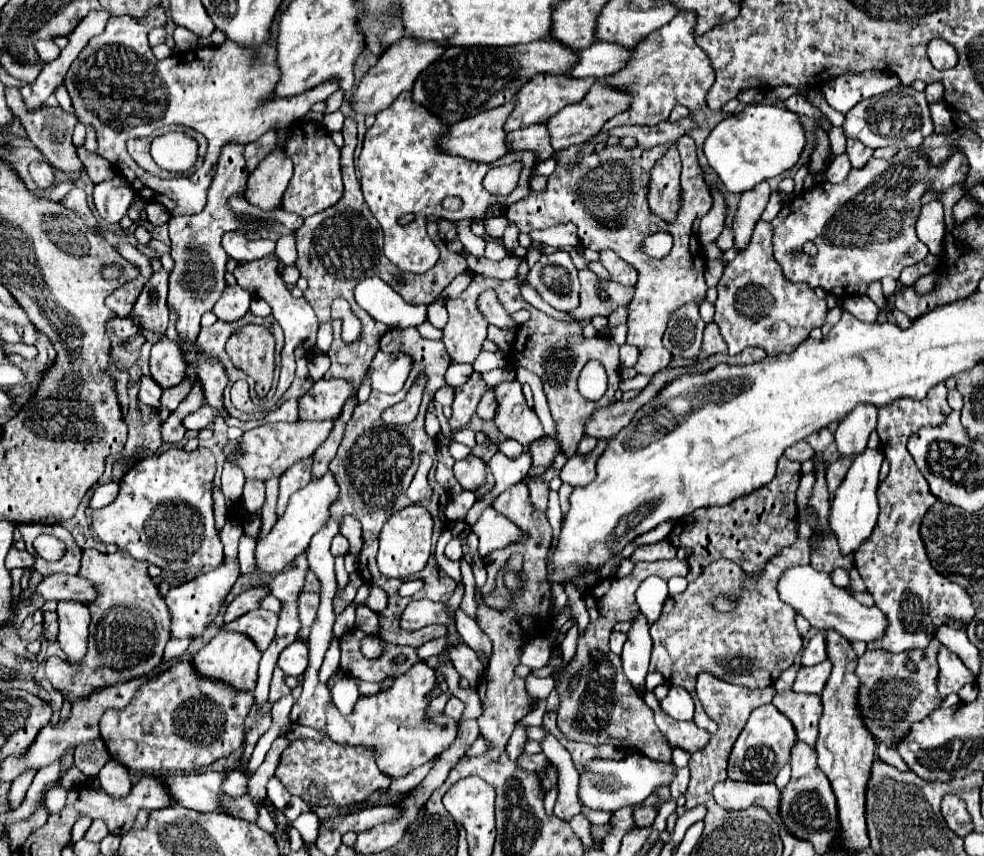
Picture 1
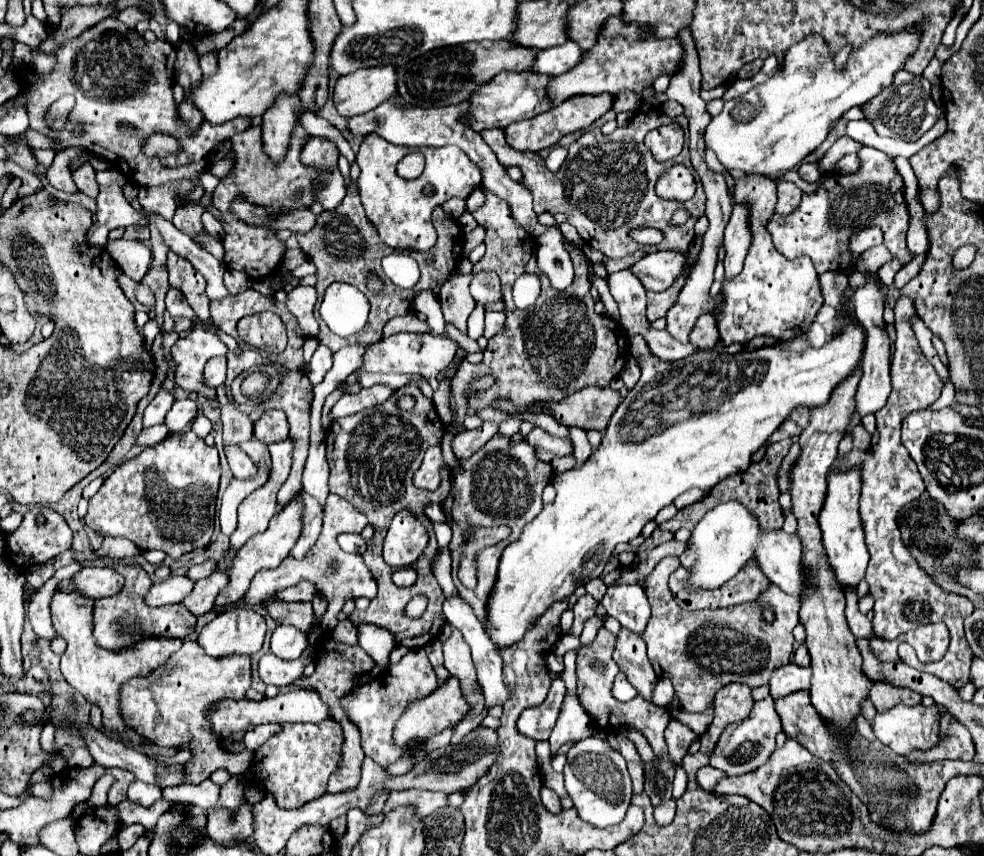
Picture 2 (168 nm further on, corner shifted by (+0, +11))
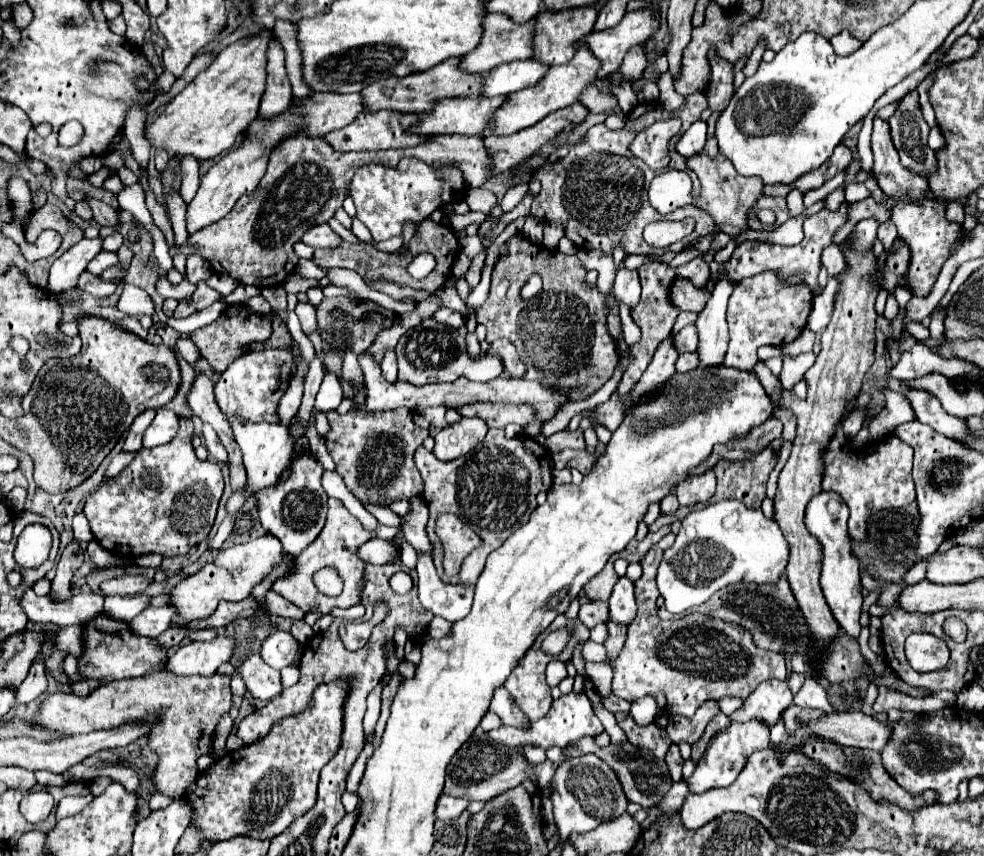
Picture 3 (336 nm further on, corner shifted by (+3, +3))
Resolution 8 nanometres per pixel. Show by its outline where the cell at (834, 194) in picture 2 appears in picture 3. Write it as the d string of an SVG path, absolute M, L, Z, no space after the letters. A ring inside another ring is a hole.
M842 202L840 208L834 212L828 208L822 208L820 212L806 216L804 218L804 240L796 246L780 246L780 244L768 244L768 242L758 242L758 240L742 242L734 250L730 262L720 266L718 276L728 270L730 280L736 282L736 280L742 280L746 276L754 276L754 274L764 272L764 270L778 270L786 282L792 284L806 282L812 288L812 292L816 292L816 288L818 288L816 278L818 278L818 272L822 268L822 262L820 262L822 250L832 244L832 236L838 232L838 228L842 228L848 222L848 208L850 208L850 204Z

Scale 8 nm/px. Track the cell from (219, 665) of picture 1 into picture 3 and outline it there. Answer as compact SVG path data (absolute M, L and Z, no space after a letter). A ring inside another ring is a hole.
M158 668L142 678L130 678L130 680L116 680L106 686L96 688L86 700L78 698L72 692L56 692L48 696L40 704L40 716L36 718L36 724L44 726L46 730L64 732L64 734L88 734L94 730L110 730L120 728L124 724L150 724L150 732L146 734L148 746L158 754L160 764L156 766L152 774L152 784L158 794L170 796L170 798L184 798L188 786L198 778L200 770L196 766L196 760L204 754L212 752L212 736L216 730L216 724L220 716L228 714L232 708L232 694L230 694L230 680L232 676L214 674L214 676L178 676L174 672L168 672L166 668Z

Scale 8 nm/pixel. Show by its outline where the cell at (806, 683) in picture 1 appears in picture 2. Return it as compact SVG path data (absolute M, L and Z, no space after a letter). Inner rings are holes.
M795 662L775 668L773 676L769 680L769 694L773 700L799 692L799 690L809 690L811 686L811 668L801 668Z

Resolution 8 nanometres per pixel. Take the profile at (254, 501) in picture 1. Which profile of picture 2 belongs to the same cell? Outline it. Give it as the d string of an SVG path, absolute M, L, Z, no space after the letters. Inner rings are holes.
M227 444L225 446L225 456L227 456L229 468L231 468L235 478L249 478L249 476L253 476L257 472L253 460L245 452L241 452L239 446Z

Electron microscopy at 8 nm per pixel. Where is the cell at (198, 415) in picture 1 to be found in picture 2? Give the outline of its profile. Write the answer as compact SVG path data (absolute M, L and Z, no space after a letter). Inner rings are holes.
M177 398L165 416L165 426L169 428L169 432L181 432L193 422L195 416L197 404L191 398Z

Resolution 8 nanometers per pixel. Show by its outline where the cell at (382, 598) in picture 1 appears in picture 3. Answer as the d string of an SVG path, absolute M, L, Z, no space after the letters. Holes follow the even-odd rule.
M328 498L328 518L326 518L326 526L322 528L320 536L294 560L292 570L288 570L282 578L278 578L272 584L272 590L280 596L284 596L286 600L294 602L298 608L302 608L304 612L322 612L322 614L330 614L332 608L350 608L354 604L358 604L362 600L362 572L364 572L364 562L358 560L354 556L354 552L358 550L358 544L364 544L368 538L372 538L372 534L368 534L360 520L356 516L352 516L346 506L336 500L336 498ZM324 566L334 566L340 576L344 578L344 590L340 596L332 598L332 596L324 596L322 592L318 592L318 588L312 582L312 574Z

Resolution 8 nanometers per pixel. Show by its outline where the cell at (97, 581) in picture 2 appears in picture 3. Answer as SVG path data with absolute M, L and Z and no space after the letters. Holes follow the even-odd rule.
M118 576L100 584L104 596L134 596L148 586L146 576Z

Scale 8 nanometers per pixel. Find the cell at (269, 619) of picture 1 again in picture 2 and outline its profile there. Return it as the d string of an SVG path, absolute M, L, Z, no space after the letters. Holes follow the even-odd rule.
M231 608L209 622L197 636L197 644L213 658L231 654L253 656L261 650L265 638L265 618L247 608Z

